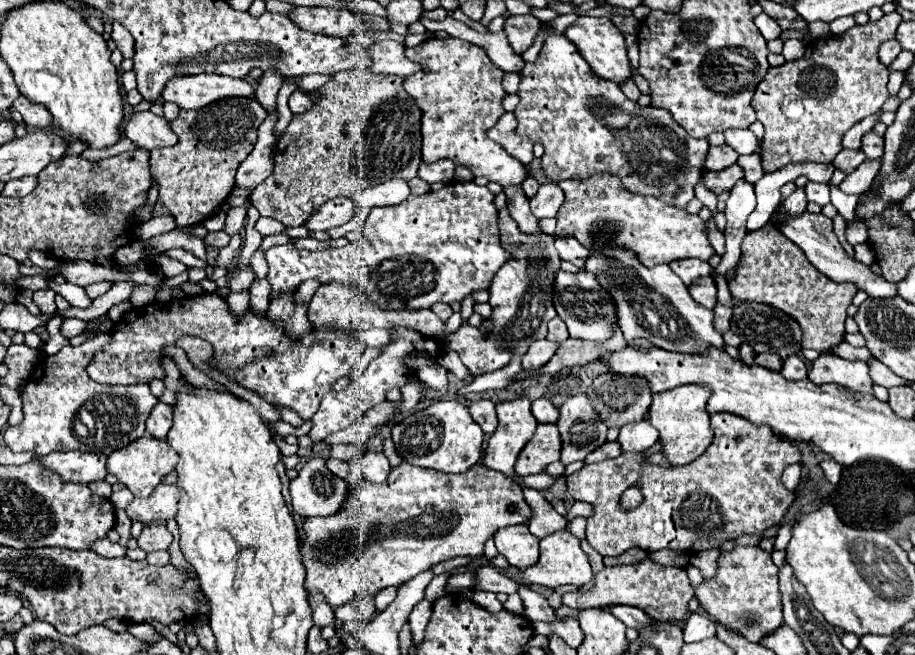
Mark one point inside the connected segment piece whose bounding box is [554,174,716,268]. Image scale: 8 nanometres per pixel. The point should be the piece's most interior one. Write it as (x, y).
(599, 210)

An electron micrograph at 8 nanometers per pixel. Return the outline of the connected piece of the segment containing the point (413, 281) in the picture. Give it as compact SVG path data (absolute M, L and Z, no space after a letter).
M452 182L436 192L422 196L410 194L404 202L386 208L372 208L370 218L362 228L362 238L348 242L344 248L330 250L298 250L296 246L272 246L266 252L268 282L272 302L284 292L296 292L304 280L318 280L318 284L352 284L364 288L364 294L380 308L430 308L436 302L460 302L474 290L488 290L498 268L508 260L510 252L500 242L498 208L494 194L486 186L474 182Z

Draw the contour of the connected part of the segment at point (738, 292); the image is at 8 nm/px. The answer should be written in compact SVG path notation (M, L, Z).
M768 224L756 232L748 232L742 242L742 260L736 278L730 282L730 292L736 300L764 302L790 314L802 326L802 348L832 352L844 340L846 308L858 292L852 284L834 284L820 274L804 252L792 244L776 226Z

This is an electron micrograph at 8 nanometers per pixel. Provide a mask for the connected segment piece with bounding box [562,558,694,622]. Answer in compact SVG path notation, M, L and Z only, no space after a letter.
M650 558L638 562L638 564L626 564L626 566L606 566L598 572L596 584L588 590L576 590L566 592L562 596L564 606L584 610L584 608L596 608L596 606L636 606L644 610L648 616L652 616L658 622L672 622L672 620L684 620L688 616L688 602L694 598L694 588L690 586L690 580L686 576L684 568L678 566L660 566L652 562Z

